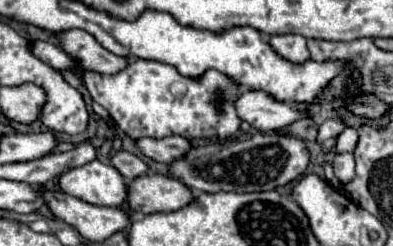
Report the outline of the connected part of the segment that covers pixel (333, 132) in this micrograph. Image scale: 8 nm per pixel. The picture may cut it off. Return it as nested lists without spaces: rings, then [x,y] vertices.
[[[328,118],[318,130],[318,142],[322,144],[328,138],[336,138],[344,128],[346,128],[346,124],[342,118]]]

